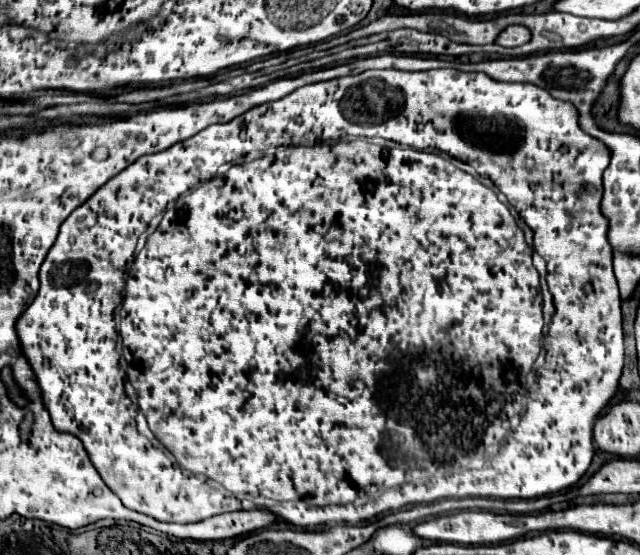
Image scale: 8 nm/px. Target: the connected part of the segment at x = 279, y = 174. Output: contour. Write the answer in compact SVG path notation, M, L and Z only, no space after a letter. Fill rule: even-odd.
M366 70L366 72L362 72L362 74L356 74L356 76L344 76L344 78L334 78L334 80L326 80L326 82L316 82L316 84L308 84L308 86L304 86L304 88L298 88L298 90L296 90L296 92L292 92L292 94L288 94L288 96L284 96L284 98L280 98L280 100L278 100L278 102L268 102L268 103L264 103L264 104L260 104L260 105L259 105L259 106L256 106L256 107L254 107L254 108L252 108L252 109L251 109L251 110L249 110L249 111L247 111L247 112L244 112L244 115L243 115L243 116L240 116L240 119L239 119L239 117L238 117L238 116L236 116L236 118L234 118L234 119L233 119L233 120L232 120L232 121L229 121L229 122L226 122L226 124L214 124L214 126L208 126L208 128L206 128L206 130L202 130L202 132L198 132L198 134L196 134L196 136L192 136L192 138L188 138L188 140L184 140L184 142L180 142L180 144L174 144L174 146L172 146L172 148L168 148L168 150L164 150L164 152L158 152L158 154L148 154L148 156L144 156L144 158L140 158L140 160L136 160L136 162L134 162L134 164L132 164L132 168L128 168L128 170L124 170L124 172L120 172L120 174L118 174L118 176L114 176L114 178L112 178L112 180L108 180L108 184L104 184L104 186L102 186L102 188L98 188L98 190L96 190L96 194L92 194L92 196L90 196L90 198L88 198L88 200L86 200L86 202L84 202L84 204L82 204L82 206L78 206L78 208L76 208L76 210L74 210L74 212L72 212L72 214L70 214L70 216L68 216L68 218L66 218L66 220L64 220L64 224L62 224L62 226L60 226L60 234L58 234L58 240L56 240L56 244L54 244L54 246L52 246L52 248L50 248L50 252L48 252L48 258L46 258L46 260L44 260L44 264L42 264L42 268L40 268L40 290L38 290L38 294L36 294L36 298L34 298L34 302L32 302L32 304L30 304L30 306L28 306L28 310L26 310L26 312L24 312L24 314L22 314L22 316L20 316L20 320L18 320L18 324L16 324L16 332L18 332L18 336L20 336L20 338L22 338L22 348L24 348L24 354L26 354L26 358L28 358L28 362L30 362L30 364L32 364L32 368L34 368L34 372L36 372L36 378L38 378L38 384L40 384L40 388L42 388L42 396L44 396L44 406L46 406L46 408L48 408L48 412L50 412L50 416L52 416L52 424L54 424L54 426L56 426L56 428L58 428L58 430L60 430L60 432L70 432L70 434L74 434L74 436L78 436L78 438L80 438L80 440L82 440L82 444L84 444L84 448L86 448L86 452L88 452L88 456L90 456L90 460L92 460L92 464L94 464L94 467L95 467L95 468L96 468L96 470L97 470L97 471L98 471L98 473L99 473L99 474L100 474L100 476L101 476L101 478L102 478L102 480L104 480L104 482L106 482L106 484L108 484L108 486L110 486L110 488L112 488L112 490L114 490L114 492L116 492L116 494L118 494L118 498L120 498L120 500L122 500L122 502L124 502L124 504L126 504L126 506L128 506L128 508L130 508L130 510L136 510L136 512L142 512L142 514L146 514L146 516L152 516L152 518L154 518L154 520L160 520L160 522L176 522L176 524L194 524L194 522L200 522L200 520L206 520L206 518L210 518L210 516L216 516L216 514L224 514L224 512L234 512L234 510L250 510L250 508L254 508L254 506L258 506L258 504L256 504L256 502L254 502L254 500L258 500L258 502L264 502L264 504L270 504L270 506L268 506L268 510L272 510L272 512L274 512L274 514L278 514L278 516L280 516L280 518L284 518L284 520L288 520L288 522L292 522L292 524L296 524L296 526L316 526L316 524L326 524L326 526L334 526L334 524L342 524L342 522L344 522L344 524L360 524L360 522L366 522L366 520L370 520L370 518L374 518L374 516L378 516L378 514L384 514L384 512L390 512L390 510L400 510L400 508L404 508L404 506L410 506L410 504L420 504L420 502L436 502L436 500L442 500L442 498L466 498L466 496L484 496L484 498L524 498L524 500L526 500L526 498L540 498L540 496L546 496L546 494L554 494L554 492L560 492L560 490L566 490L566 488L570 488L570 486L574 486L574 484L576 484L576 482L578 482L578 480L580 480L580 478L582 478L582 476L584 476L584 472L586 472L586 470L588 470L588 466L590 466L590 462L592 462L592 456L594 456L594 446L592 446L592 428L594 428L594 418L596 418L596 416L598 416L598 414L600 414L600 410L602 410L602 408L604 408L604 406L606 406L606 404L608 404L608 400L610 400L610 398L612 398L612 396L614 396L614 392L616 392L616 388L618 388L618 378L620 378L620 374L622 374L622 366L624 366L624 336L622 336L622 314L620 314L620 304L622 304L622 302L620 302L620 294L618 294L618 284L616 284L616 276L614 276L614 272L612 272L612 248L610 248L610 244L608 244L608 238L606 238L606 232L608 232L608 220L604 220L604 216L602 216L602 212L600 212L600 200L602 200L602 172L604 172L604 168L606 168L606 166L608 166L608 162L610 162L610 152L608 152L608 148L606 148L606 146L604 146L604 144L602 144L602 142L598 142L598 140L596 140L596 138L592 138L592 136L588 136L588 134L586 134L586 132L582 132L582 128L580 128L580 126L578 126L578 112L576 112L576 108L574 108L574 106L572 106L572 104L566 104L566 102L560 102L560 100L556 100L556 98L552 98L552 96L550 96L550 94L548 94L548 92L544 92L544 90L540 90L540 88L536 88L536 86L532 86L532 84L520 84L520 96L518 96L518 84L510 84L510 82L496 82L496 80L492 80L492 78L488 78L488 76L486 76L486 74L482 74L482 72L478 72L478 74L476 74L476 72L460 72L460 70L426 70L426 72L402 72L402 70ZM504 100L506 100L506 104L508 104L508 110L506 110L506 114L504 114L504 108L502 108L502 102L504 102ZM353 136L365 136L365 137L368 137L368 138L370 138L370 137L372 137L372 136L374 136L374 138L380 138L380 136L386 136L386 140L390 140L390 142L394 142L394 144L400 144L400 146L394 146L394 148L390 148L390 146L388 146L388 144L384 144L384 146L382 146L382 144L374 144L374 142L368 142L368 140L360 140L360 138L358 138L358 140L352 140L352 142L338 142L338 144L332 144L332 146L328 146L328 144L316 144L316 142L324 142L324 140L348 140L348 139L353 139ZM264 148L272 148L272 150L268 150L268 152L266 152L266 154L264 154L264 156L262 156L262 158L258 158L258 160L252 160L252 162L238 162L238 158L240 158L240 152L242 152L242 154L244 154L244 152L246 152L246 154L250 154L250 152L264 152ZM418 150L420 150L420 151L423 151L423 150L440 150L440 152L444 152L444 154L448 154L448 156L450 156L450 158L456 158L456 160L460 160L460 162L466 162L466 164L470 164L470 166L474 166L474 168L476 168L476 172L478 172L478 174L480 174L480 176L482 176L482 178L490 178L490 180L492 180L492 182L494 182L494 184L498 184L498 190L500 190L500 192L502 192L502 194L504 194L504 196L506 196L506 198L508 198L508 202L510 202L510 204L512 204L512 206L514 206L514 208L516 208L516 212L518 212L518 214L520 214L520 218L522 218L522 220L524 220L524 222L523 222L523 221L522 221L522 220L521 220L521 219L520 219L520 218L519 218L519 216L518 216L518 214L517 214L517 213L514 213L514 214L513 214L513 216L514 216L514 217L515 217L515 219L516 219L516 220L514 220L514 218L512 218L512 214L510 214L510 210L508 210L508 206L506 206L506 204L502 204L502 202L500 202L500 200L498 200L498 198L496 198L496 194L494 194L494 192L492 192L492 190L490 190L490 188L488 188L488 186L484 186L484 184L480 184L480 182L478 182L478 180L476 180L476 178L474 178L474 176L470 176L470 174L466 174L466 172L462 172L462 170L460 170L460 168L458 168L458 166L456 166L456 164L454 164L454 162L452 162L452 160L448 160L448 158L444 158L444 156L440 156L440 154L434 154L434 152L418 152ZM174 200L176 200L176 206L174 206L174 210L168 210L168 212L166 212L166 214L164 214L164 218L162 218L162 222L160 222L160 228L158 228L158 230L156 230L156 232L154 232L154 234L152 234L152 236L150 236L150 238L148 238L148 242L146 242L146 246L144 246L144 250L142 250L142 252L140 252L140 254L138 254L138 256L136 256L136 257L135 257L135 259L134 259L134 250L136 250L136 242L138 242L138 232L144 232L144 230L146 230L146 228L148 228L148 224L150 224L150 220L152 220L152 218L154 218L154 216L156 216L156 214L160 214L160 212L162 212L162 210L166 210L166 206L168 206L168 204L170 204L170 202L174 202ZM533 232L534 232L534 250L536 250L536 251L533 251L533 254L532 254L532 248L530 248L530 246L528 246L528 244L526 244L526 240L524 240L524 235L525 235L525 236L533 236ZM130 262L132 262L132 264L131 264L131 266L130 266L130 269L129 269L129 271L128 271L128 272L127 272L127 278L126 278L126 292L124 292L124 272L126 272L126 268L128 268L128 264L130 264ZM120 292L124 292L124 300L122 300L122 304L121 304L121 309L120 309L120 315L121 315L121 317L122 317L122 319L121 319L121 322L120 322L120 327L118 327L118 331L119 331L119 335L120 335L120 336L121 336L121 338L122 338L122 342L124 342L124 352L122 352L122 354L124 354L124 358L126 358L126 362L128 362L128 370L126 370L126 374L128 374L128 380L130 380L130 384L132 384L132 386L134 386L134 388L136 388L136 392L138 392L138 406L140 406L140 410L142 410L142 414L144 414L144 416L146 416L146 420L148 420L148 426L150 426L150 430L152 430L152 434L154 434L154 436L156 436L156 440L160 440L160 444L162 444L162 446L161 446L161 447L162 447L162 448L160 448L160 446L154 446L154 444L152 444L152 442L150 442L150 440L148 440L148 438L146 438L146 436L142 436L142 434L140 434L140 432L138 432L138 430L136 430L136 416L138 416L138 410L136 410L136 406L134 406L134 404L132 404L132 402L130 402L130 398L128 398L128 396L126 396L126 392L124 392L124 384L126 384L126 380L124 380L124 370L122 370L122 368L120 368L120 364L118 364L118 362L120 362L120 356L116 356L116 340L118 340L118 336L116 336L116 322L114 322L114 310L116 310L116 306L118 306L118 304L120 304ZM456 344L465 344L465 353L466 353L466 356L464 356L464 350L462 350L462 348L456 348ZM412 358L428 358L428 364L436 364L436 368L438 368L438 376L436 376L436 368L432 368L432 366L426 366L426 368L418 368L418 380L420 380L420 384L422 384L422 386L424 386L424 388L432 388L432 386L436 386L436 380L438 380L438 386L436 386L436 388L434 388L434 390L432 390L432 392L428 392L428 390L424 390L424 388L422 388L422 386L420 386L420 384L418 384L418 380L416 380L416 376L414 376L414 374L412 374ZM472 374L474 374L474 376L480 376L480 378L482 378L482 388L484 388L484 392L486 392L486 394L488 394L488 408L482 408L482 410L484 410L484 420L482 420L482 422L484 422L484 424L472 424L472 422L470 422L470 420L472 420L472 416L476 416L476 412L472 412L472 404L476 404L476 400L472 400ZM524 376L527 376L527 377L526 377L526 385L527 385L527 386L528 386L528 387L529 387L529 386L531 386L531 385L532 385L532 384L533 384L533 383L534 383L534 384L533 384L533 386L531 386L531 387L530 387L530 388L529 388L529 389L528 389L528 390L527 390L527 392L526 392L526 390L524 390L524 388L522 388L522 380L524 380ZM460 388L464 388L464 390L466 390L466 392L464 392L464 394L466 394L466 396L464 396L464 400L454 400L454 398L460 398Z

